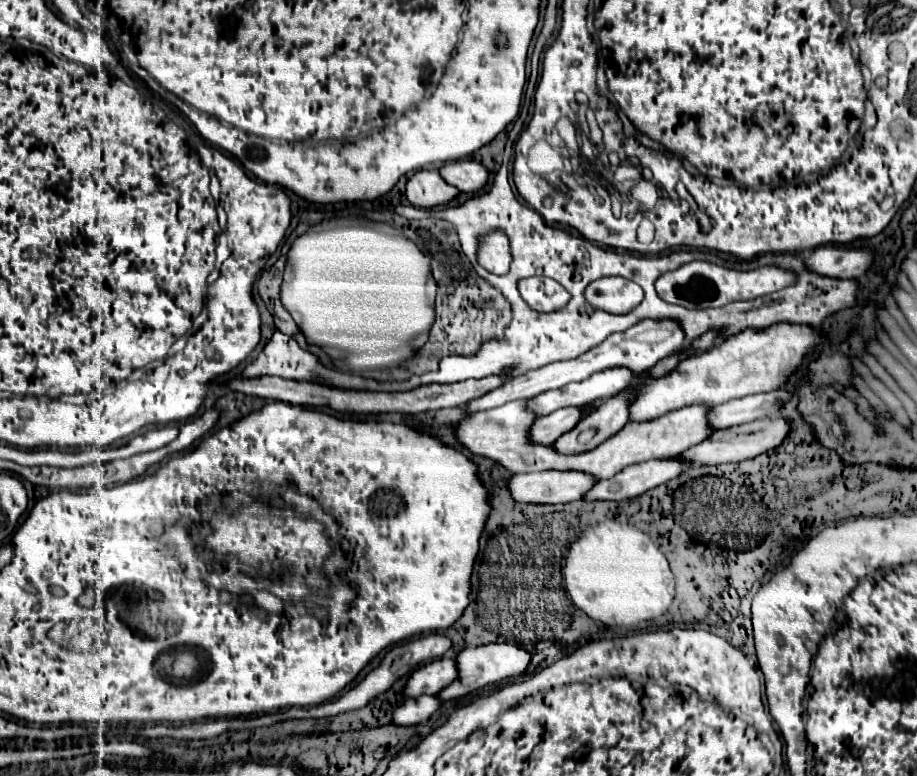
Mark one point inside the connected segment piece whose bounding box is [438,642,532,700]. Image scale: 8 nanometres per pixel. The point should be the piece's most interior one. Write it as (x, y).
(477, 667)

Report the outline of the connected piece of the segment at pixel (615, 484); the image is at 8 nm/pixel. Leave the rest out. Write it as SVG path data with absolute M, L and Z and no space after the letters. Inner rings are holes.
M676 456L632 464L612 478L596 482L594 488L586 494L586 500L626 500L640 496L646 490L656 488L690 468L674 460Z

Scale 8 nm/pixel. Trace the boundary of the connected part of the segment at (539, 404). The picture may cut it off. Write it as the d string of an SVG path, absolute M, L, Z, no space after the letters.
M608 368L608 370L592 374L590 378L582 382L572 382L572 384L566 384L564 388L538 394L530 402L530 410L536 416L546 416L558 408L582 406L596 400L606 400L618 394L620 390L624 390L628 382L632 382L632 370Z

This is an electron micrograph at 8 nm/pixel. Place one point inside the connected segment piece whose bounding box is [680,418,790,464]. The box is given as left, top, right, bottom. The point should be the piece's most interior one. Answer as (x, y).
(736, 443)

